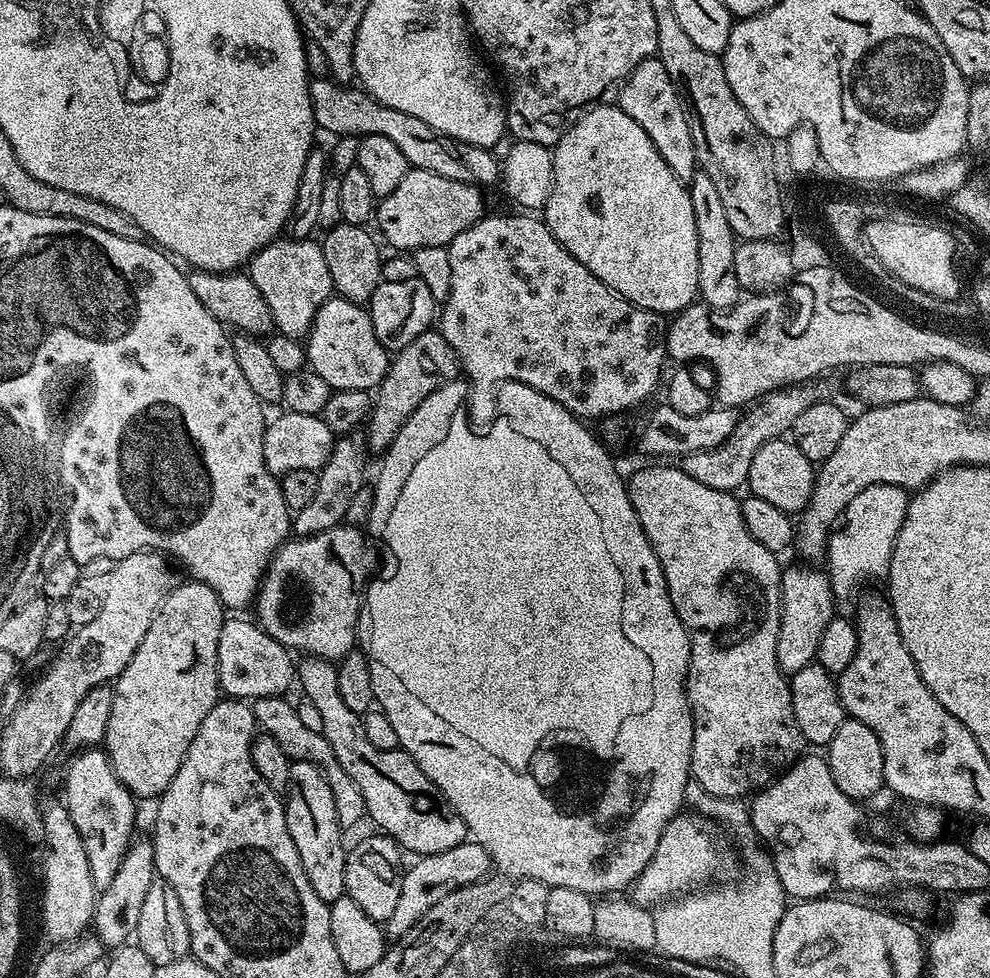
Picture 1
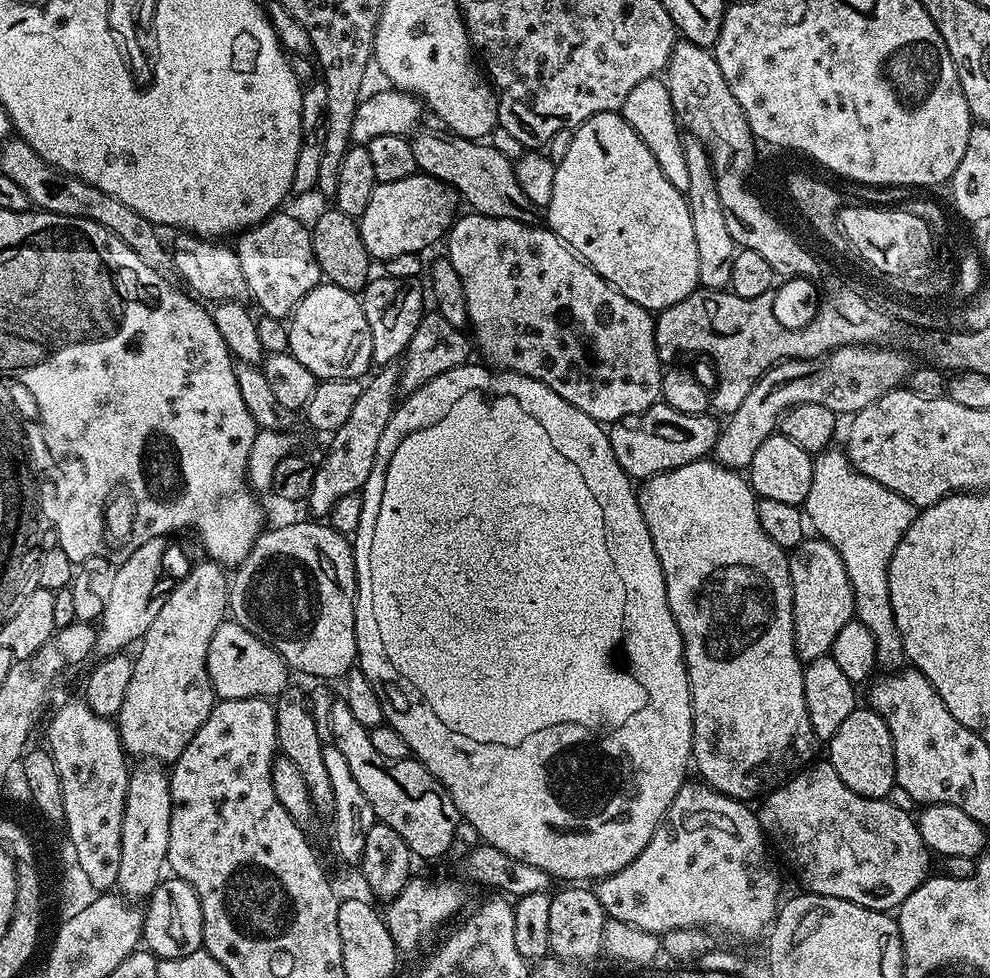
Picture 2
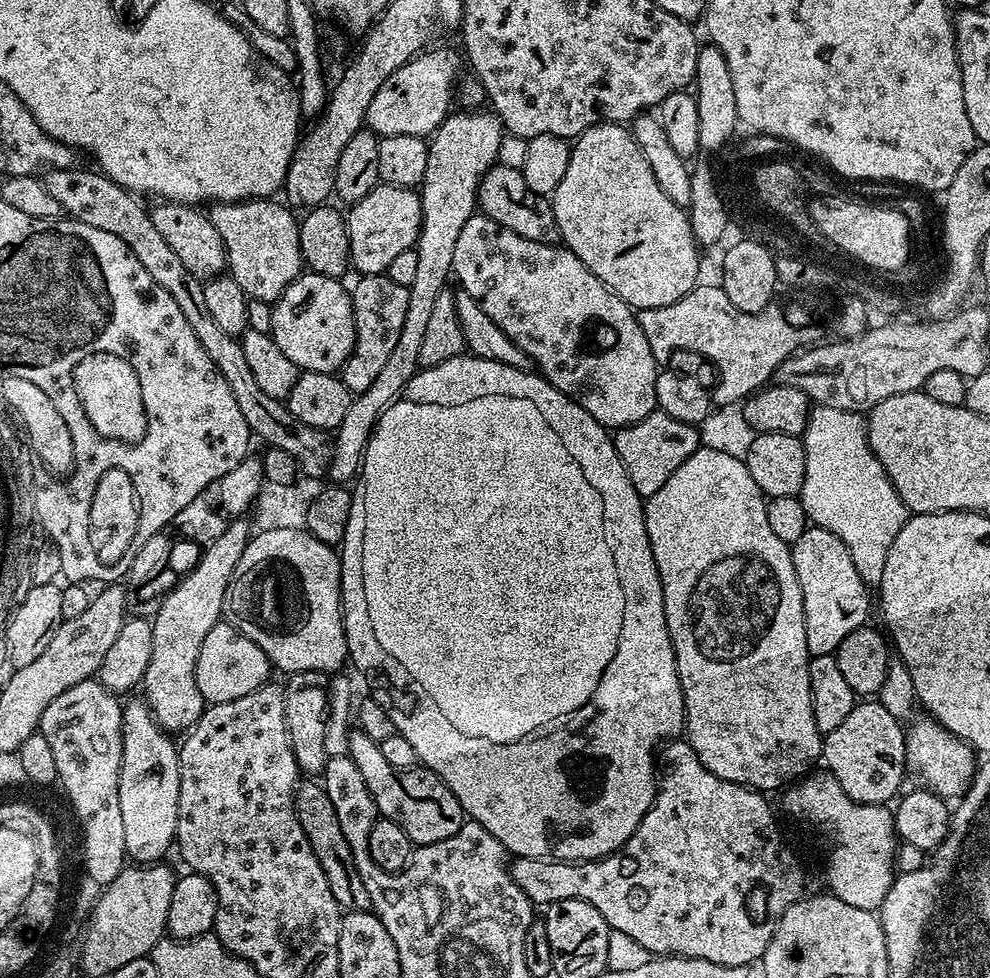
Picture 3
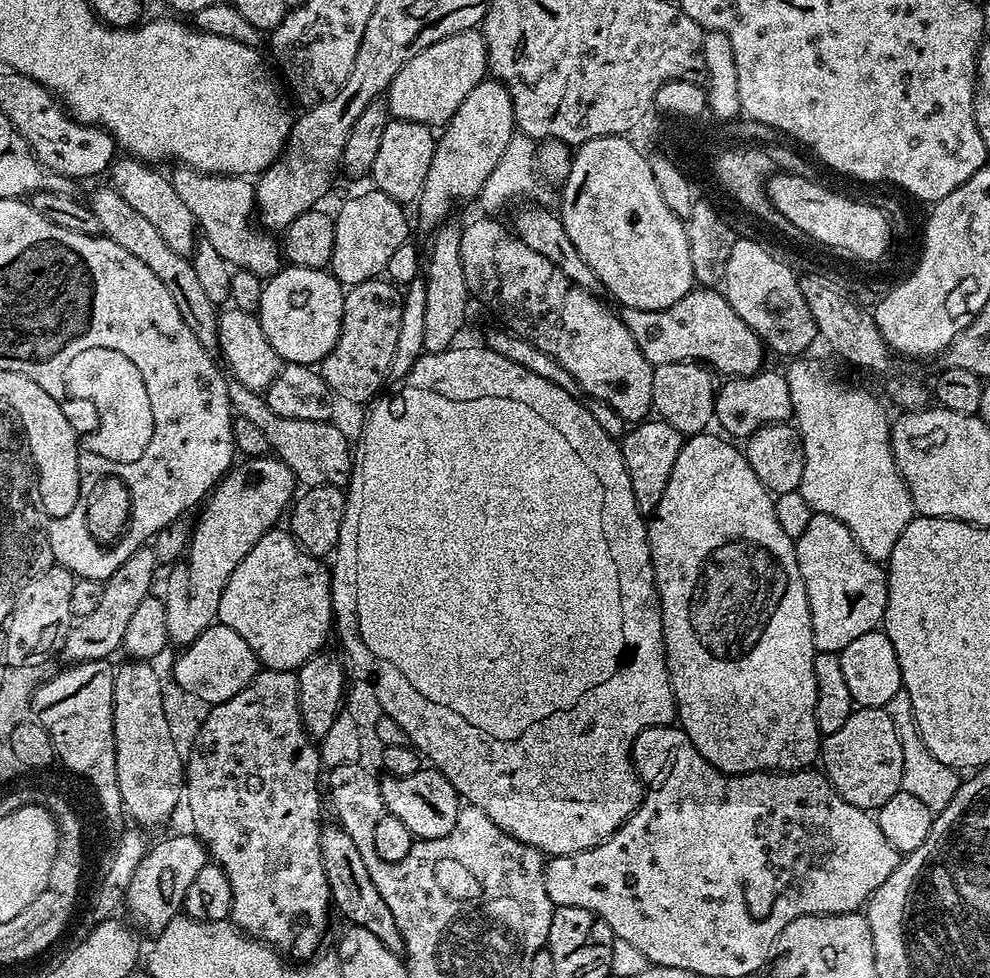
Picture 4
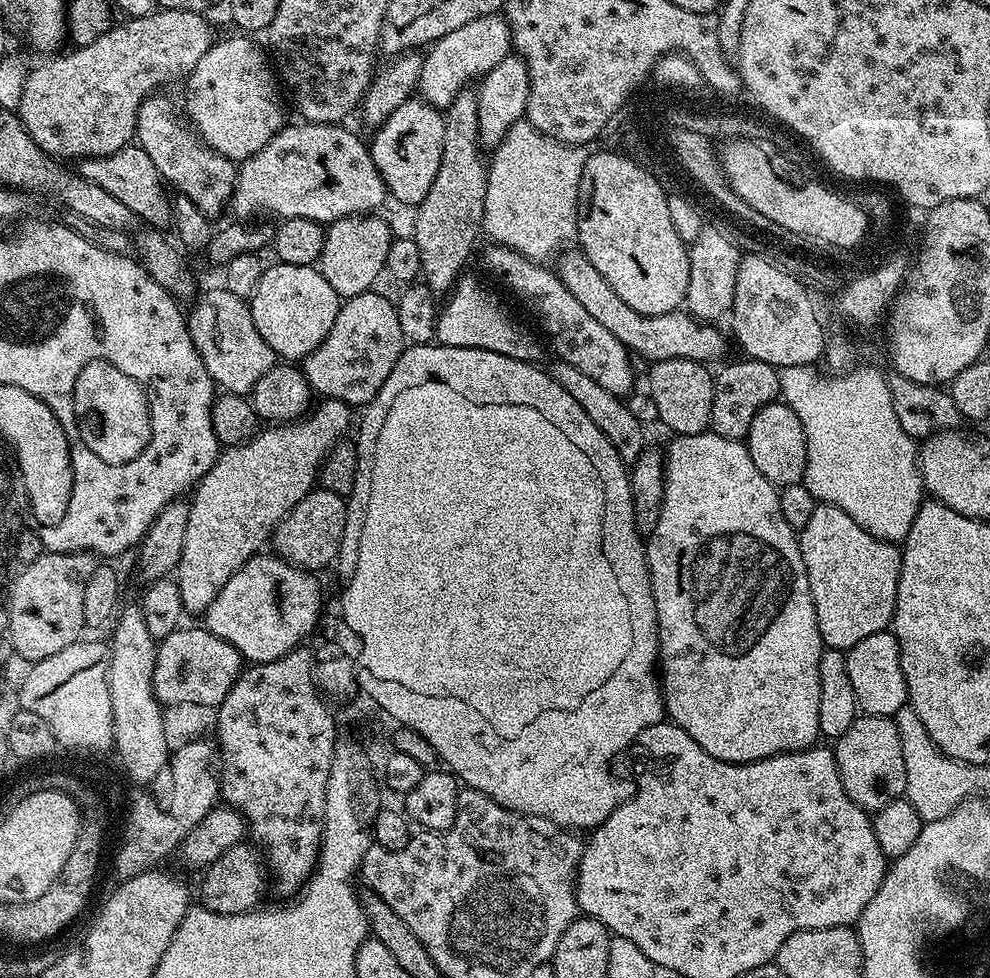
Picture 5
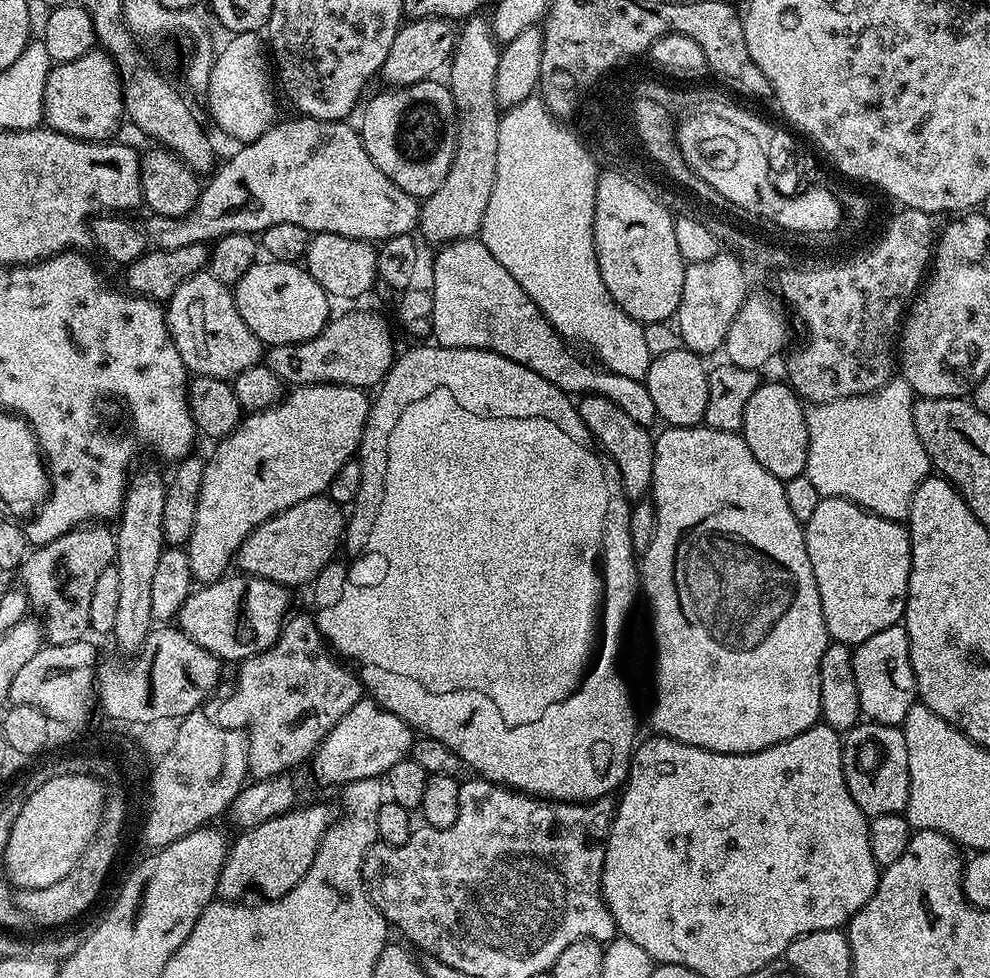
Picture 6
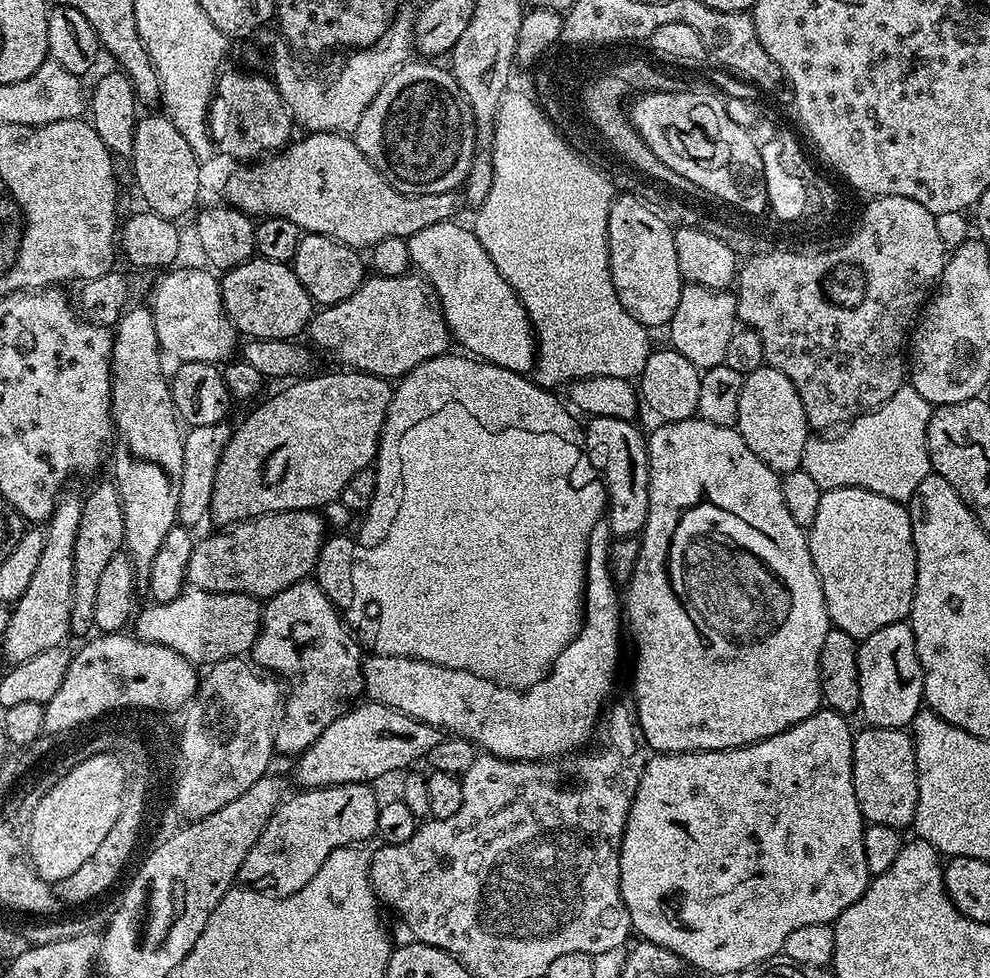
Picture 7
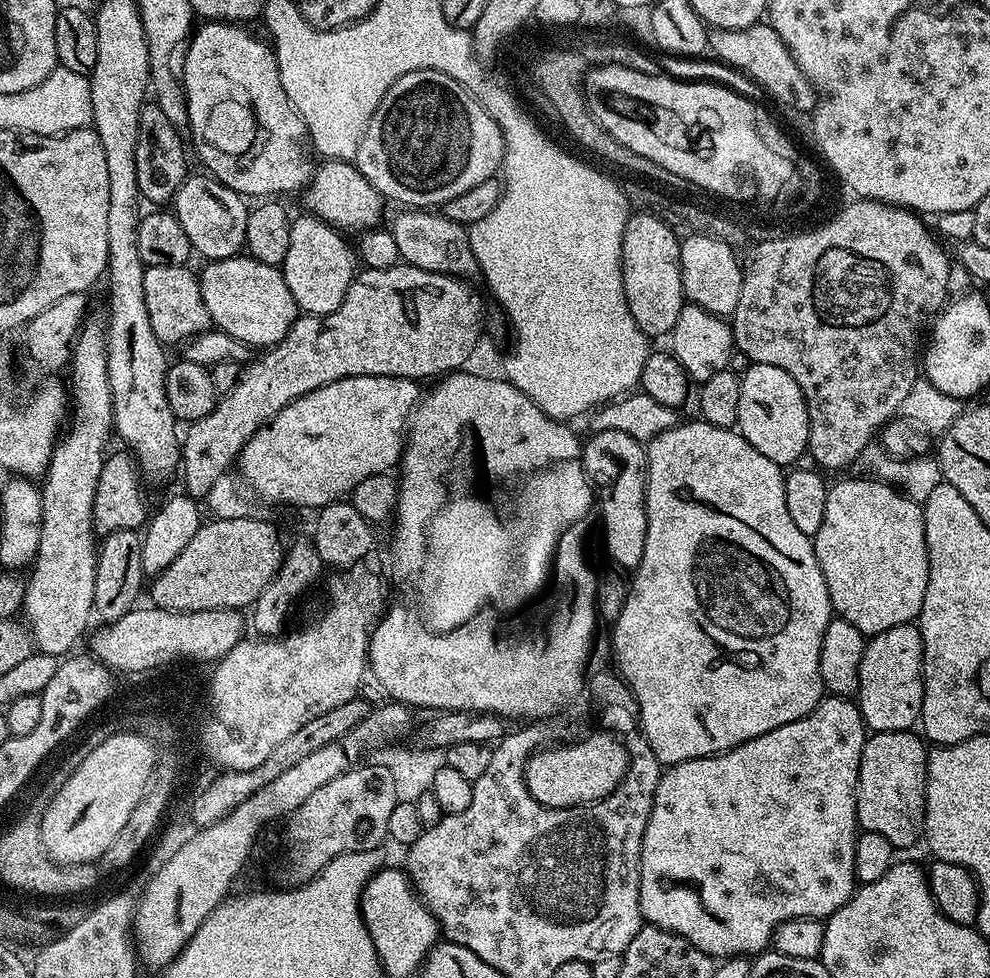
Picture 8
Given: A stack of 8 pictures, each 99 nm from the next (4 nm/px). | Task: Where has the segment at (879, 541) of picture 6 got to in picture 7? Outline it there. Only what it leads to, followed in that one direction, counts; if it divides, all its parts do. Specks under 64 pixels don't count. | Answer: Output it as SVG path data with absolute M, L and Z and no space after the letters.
M830 488L821 491L818 515L806 530L806 535L831 627L850 634L859 642L882 630L882 626L899 624L911 617L916 589L916 551L910 514L901 501L861 488Z

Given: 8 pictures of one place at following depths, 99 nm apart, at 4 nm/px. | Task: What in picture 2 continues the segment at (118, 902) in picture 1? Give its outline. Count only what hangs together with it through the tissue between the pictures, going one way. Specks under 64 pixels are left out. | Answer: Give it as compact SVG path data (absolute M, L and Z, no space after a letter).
M140 762L137 765L128 774L126 806L122 814L122 859L118 865L116 883L119 895L132 902L151 896L165 875L172 813L169 773L156 762Z

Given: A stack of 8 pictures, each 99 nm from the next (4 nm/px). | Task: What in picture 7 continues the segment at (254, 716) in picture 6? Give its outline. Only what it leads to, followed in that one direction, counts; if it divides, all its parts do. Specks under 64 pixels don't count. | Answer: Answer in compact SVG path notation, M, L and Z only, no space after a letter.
M312 578L294 582L294 586L286 586L277 596L267 597L260 613L260 635L250 660L257 669L281 681L288 680L280 721L276 723L274 748L289 758L305 752L330 722L348 711L357 699L355 696L364 692L360 648L340 616Z

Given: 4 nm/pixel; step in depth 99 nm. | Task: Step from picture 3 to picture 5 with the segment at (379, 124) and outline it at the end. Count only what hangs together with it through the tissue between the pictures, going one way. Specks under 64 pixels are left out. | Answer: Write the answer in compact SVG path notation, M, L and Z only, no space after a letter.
M492 13L476 18L456 30L443 35L442 38L433 41L433 44L423 55L423 68L419 72L417 91L419 97L436 108L447 109L450 102L472 78L482 78L502 58L510 55L512 48L512 31L508 28L508 21L503 15Z

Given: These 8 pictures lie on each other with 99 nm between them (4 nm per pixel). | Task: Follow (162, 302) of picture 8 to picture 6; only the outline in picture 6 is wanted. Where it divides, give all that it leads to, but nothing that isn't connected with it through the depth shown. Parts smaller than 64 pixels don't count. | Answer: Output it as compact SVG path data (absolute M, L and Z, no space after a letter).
M205 270L182 282L167 301L166 315L174 346L178 346L178 354L182 354L182 362L189 373L231 381L242 374L242 370L250 370L250 366L261 363L260 339L242 322L233 289L218 282L211 272Z

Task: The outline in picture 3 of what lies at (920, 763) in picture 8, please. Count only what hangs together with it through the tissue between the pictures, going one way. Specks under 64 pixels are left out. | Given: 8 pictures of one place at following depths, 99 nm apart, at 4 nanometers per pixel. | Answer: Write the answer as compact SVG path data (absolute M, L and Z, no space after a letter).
M861 699L850 710L848 717L823 737L823 767L834 774L834 778L838 778L838 786L842 786L845 794L856 804L887 805L895 801L898 793L905 787L905 731L902 721L894 718L894 714L890 714L890 710L886 710L879 699Z

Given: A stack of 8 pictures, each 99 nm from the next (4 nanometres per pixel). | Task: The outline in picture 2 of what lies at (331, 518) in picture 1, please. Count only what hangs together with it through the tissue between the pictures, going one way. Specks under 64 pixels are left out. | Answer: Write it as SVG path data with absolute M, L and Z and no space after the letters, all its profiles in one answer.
M399 363L385 364L371 373L370 379L364 384L362 394L358 394L354 411L346 417L342 426L338 426L336 432L331 433L329 440L332 441L328 444L328 453L316 464L314 486L310 486L310 494L306 501L306 507L313 512L309 512L313 517L327 517L338 498L346 498L346 494L363 489L375 464L379 439L382 438L383 431L386 430L387 423L397 408L396 392L400 391Z

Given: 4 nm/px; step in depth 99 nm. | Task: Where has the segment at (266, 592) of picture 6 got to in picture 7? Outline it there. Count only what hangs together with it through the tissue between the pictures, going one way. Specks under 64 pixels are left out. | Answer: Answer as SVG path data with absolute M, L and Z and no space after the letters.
M189 587L170 602L149 605L135 613L135 638L166 646L197 666L211 666L219 660L243 657L251 653L256 637L260 635L261 601L241 592L207 592Z

